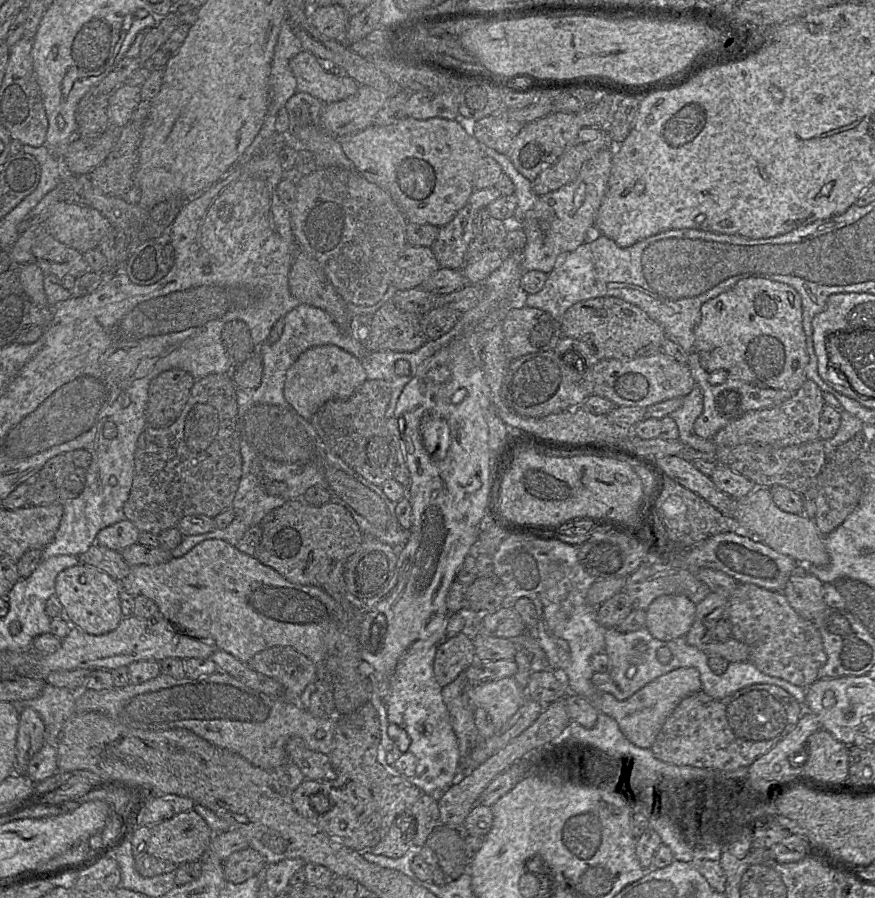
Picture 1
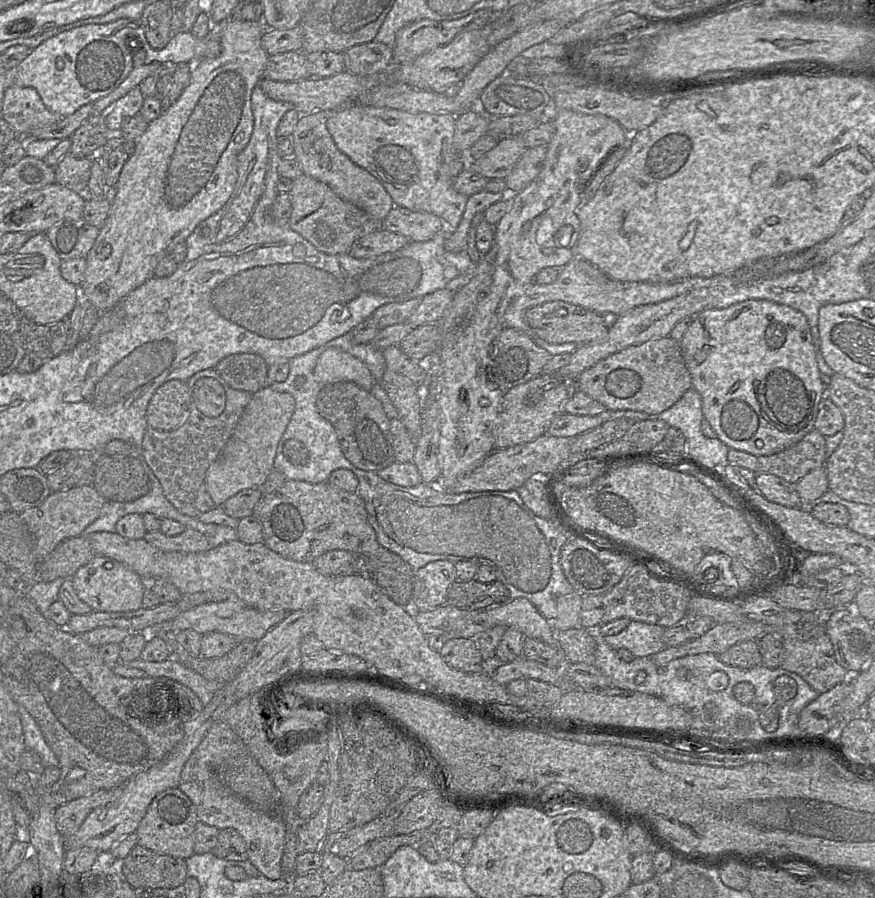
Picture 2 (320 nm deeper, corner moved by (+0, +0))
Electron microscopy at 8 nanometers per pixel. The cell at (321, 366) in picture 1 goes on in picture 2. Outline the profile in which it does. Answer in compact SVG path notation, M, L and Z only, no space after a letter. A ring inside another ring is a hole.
M329 348L318 357L314 377L323 385L336 382L353 382L369 391L375 379L369 368L359 359L338 348Z

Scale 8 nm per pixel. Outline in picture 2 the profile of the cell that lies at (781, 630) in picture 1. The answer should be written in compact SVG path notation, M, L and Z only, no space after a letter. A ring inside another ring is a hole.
M828 635L809 641L783 640L783 643L784 659L780 667L798 674L818 693L848 682L850 674L836 661Z

